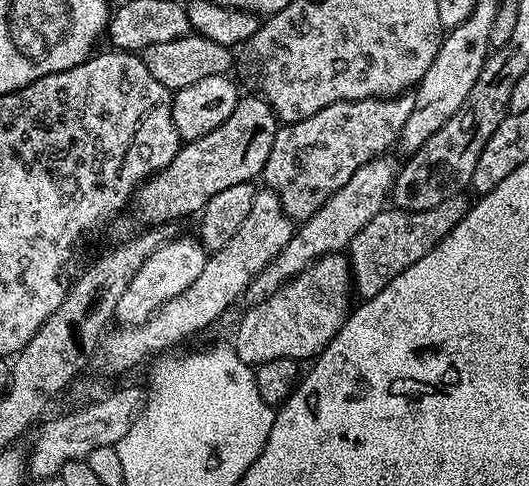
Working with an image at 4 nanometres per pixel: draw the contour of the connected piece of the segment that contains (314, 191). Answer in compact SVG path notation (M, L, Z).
M402 93L391 99L339 101L335 105L327 105L327 109L319 109L319 113L315 113L315 117L307 117L307 121L278 126L275 145L271 145L271 157L267 157L263 172L264 186L277 194L290 219L310 219L334 193L343 189L347 181L351 181L351 177L355 177L359 168L372 159L384 156L388 152L385 150L400 140L403 125L407 125L407 117L411 117L411 109L415 109L415 101L409 93Z

